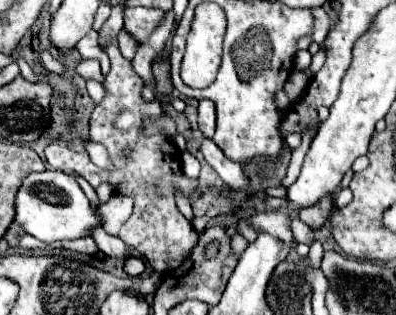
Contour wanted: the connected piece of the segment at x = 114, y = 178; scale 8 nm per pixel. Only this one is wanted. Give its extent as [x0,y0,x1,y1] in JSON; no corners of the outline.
[45,39,199,271]

